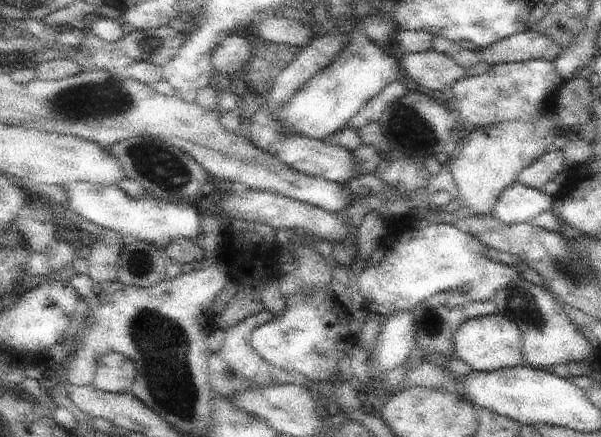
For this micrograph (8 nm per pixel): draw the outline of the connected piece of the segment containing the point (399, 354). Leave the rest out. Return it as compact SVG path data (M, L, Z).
M411 312L390 314L372 350L374 364L383 374L405 363L416 344L416 321Z

